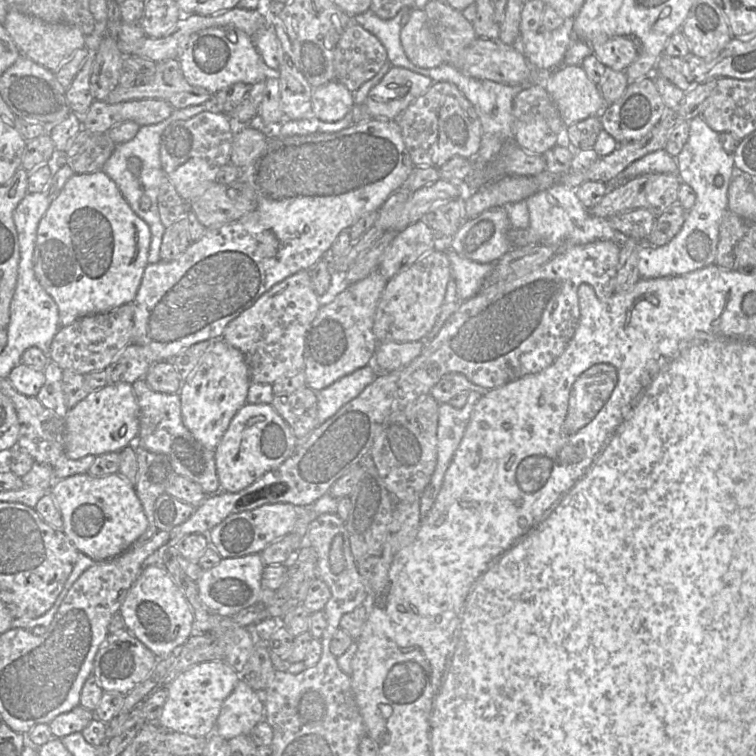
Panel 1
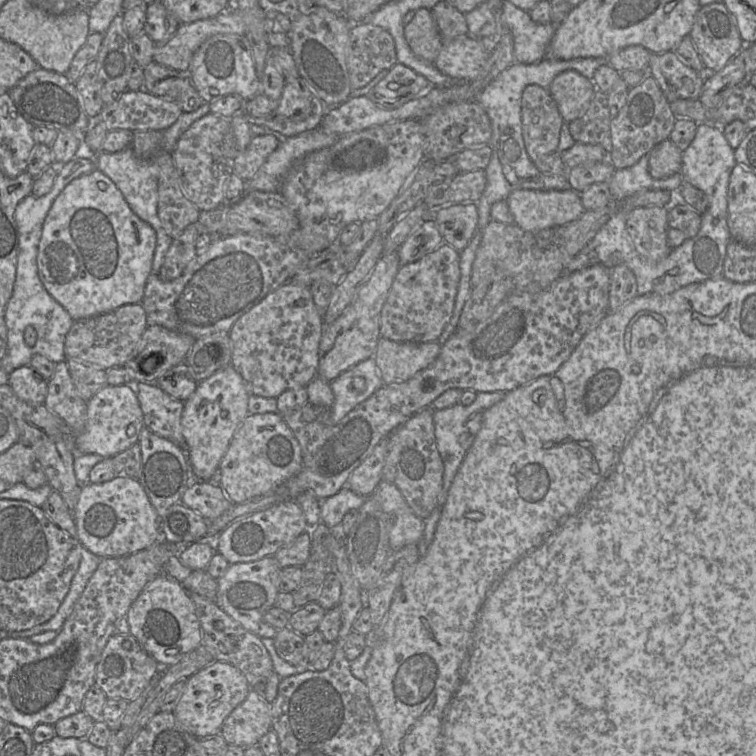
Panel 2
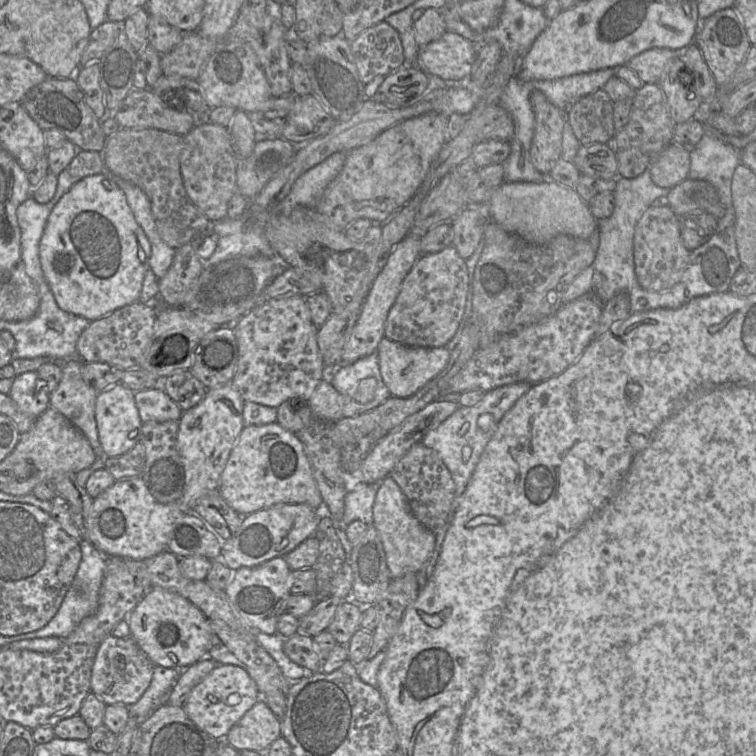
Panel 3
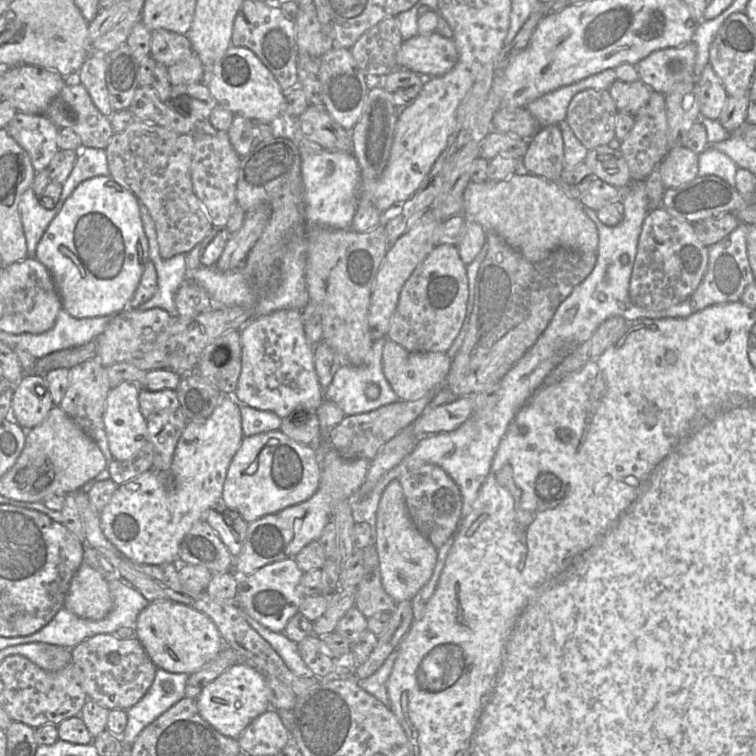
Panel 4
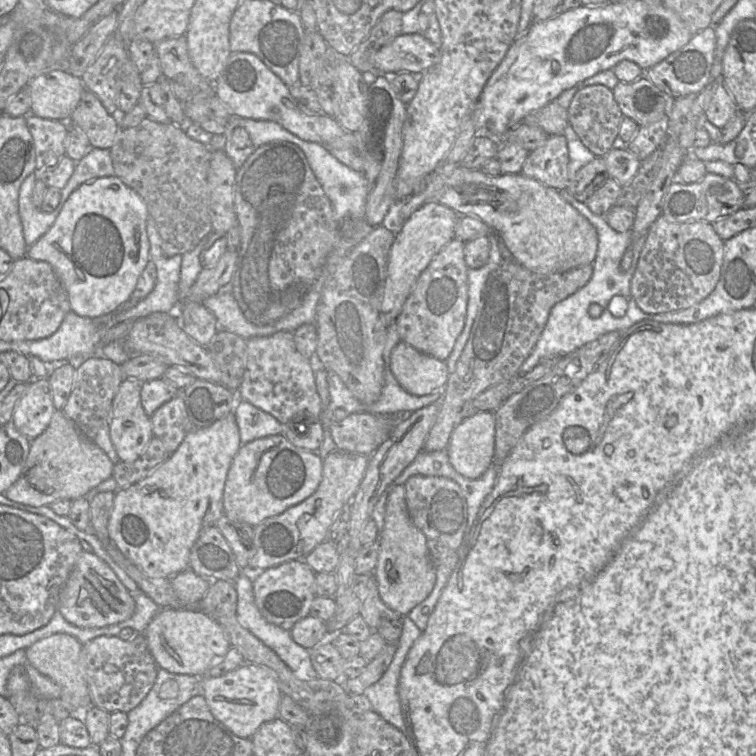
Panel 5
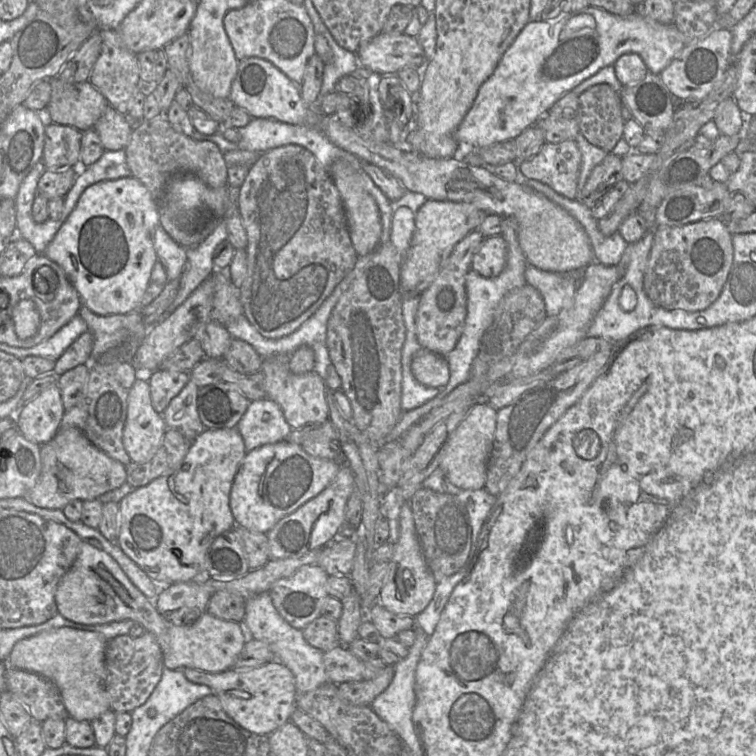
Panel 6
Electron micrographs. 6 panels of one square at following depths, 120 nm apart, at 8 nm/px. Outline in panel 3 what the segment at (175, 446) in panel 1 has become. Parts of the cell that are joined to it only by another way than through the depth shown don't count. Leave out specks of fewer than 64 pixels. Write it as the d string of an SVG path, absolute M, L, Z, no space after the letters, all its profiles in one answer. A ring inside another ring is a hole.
M160 387L136 392L136 406L143 423L147 421L179 421L183 411Z

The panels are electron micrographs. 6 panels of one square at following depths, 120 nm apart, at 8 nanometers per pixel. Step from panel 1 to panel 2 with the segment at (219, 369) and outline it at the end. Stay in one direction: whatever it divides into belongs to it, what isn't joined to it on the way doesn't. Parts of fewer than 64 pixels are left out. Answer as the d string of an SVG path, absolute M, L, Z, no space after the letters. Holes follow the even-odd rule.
M229 365L199 382L195 392L184 402L182 434L189 463L197 480L212 481L216 478L220 462L235 432L249 414L249 394L241 375Z

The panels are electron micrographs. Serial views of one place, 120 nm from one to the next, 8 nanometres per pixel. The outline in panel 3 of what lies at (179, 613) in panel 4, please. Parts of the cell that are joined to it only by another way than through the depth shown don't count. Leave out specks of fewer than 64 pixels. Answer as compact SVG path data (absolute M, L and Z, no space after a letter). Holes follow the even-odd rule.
M153 587L123 620L130 627L131 637L155 666L184 670L207 657L211 647L210 620L189 600L161 587Z

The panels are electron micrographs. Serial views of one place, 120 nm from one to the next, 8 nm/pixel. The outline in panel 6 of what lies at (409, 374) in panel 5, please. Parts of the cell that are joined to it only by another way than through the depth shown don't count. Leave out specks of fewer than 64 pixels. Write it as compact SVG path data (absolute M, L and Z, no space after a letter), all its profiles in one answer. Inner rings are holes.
M424 349L414 355L411 371L419 383L437 389L445 388L450 378L445 358Z

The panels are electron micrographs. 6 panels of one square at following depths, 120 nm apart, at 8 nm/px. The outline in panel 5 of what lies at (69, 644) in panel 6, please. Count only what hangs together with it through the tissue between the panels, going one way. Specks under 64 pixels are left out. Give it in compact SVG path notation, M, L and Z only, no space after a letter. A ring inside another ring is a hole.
M57 633L38 640L26 649L29 663L60 686L60 699L71 706L71 715L79 715L79 713L83 713L90 706L93 706L87 681L81 670L80 655L82 648L83 644L74 636Z

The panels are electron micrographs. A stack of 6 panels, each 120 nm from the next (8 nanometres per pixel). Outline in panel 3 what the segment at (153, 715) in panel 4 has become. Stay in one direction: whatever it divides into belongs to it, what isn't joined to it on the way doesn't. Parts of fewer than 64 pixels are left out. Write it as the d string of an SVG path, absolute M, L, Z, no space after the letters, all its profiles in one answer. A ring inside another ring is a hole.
M155 666L150 686L133 705L128 706L129 715L134 716L139 724L153 711L167 704L172 688L183 669Z

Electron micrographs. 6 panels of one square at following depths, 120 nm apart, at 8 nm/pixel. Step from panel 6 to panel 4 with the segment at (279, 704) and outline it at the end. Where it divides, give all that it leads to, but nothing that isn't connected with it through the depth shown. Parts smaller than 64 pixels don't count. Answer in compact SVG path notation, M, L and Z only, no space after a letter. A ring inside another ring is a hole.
M234 664L208 683L196 698L201 717L224 736L237 739L258 716L270 709L269 690L263 675L246 664Z

